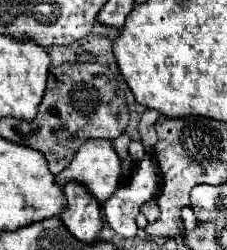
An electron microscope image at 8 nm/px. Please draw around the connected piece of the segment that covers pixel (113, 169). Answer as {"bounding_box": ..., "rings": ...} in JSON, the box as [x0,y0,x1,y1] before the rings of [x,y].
{"bounding_box":[56,140,120,202],"rings":[[[88,140],[86,144],[80,146],[80,150],[76,152],[70,166],[56,176],[58,186],[66,186],[68,182],[78,182],[94,198],[98,198],[98,202],[106,200],[118,188],[118,180],[120,180],[120,160],[116,158],[116,150],[114,150],[112,140]]]}

